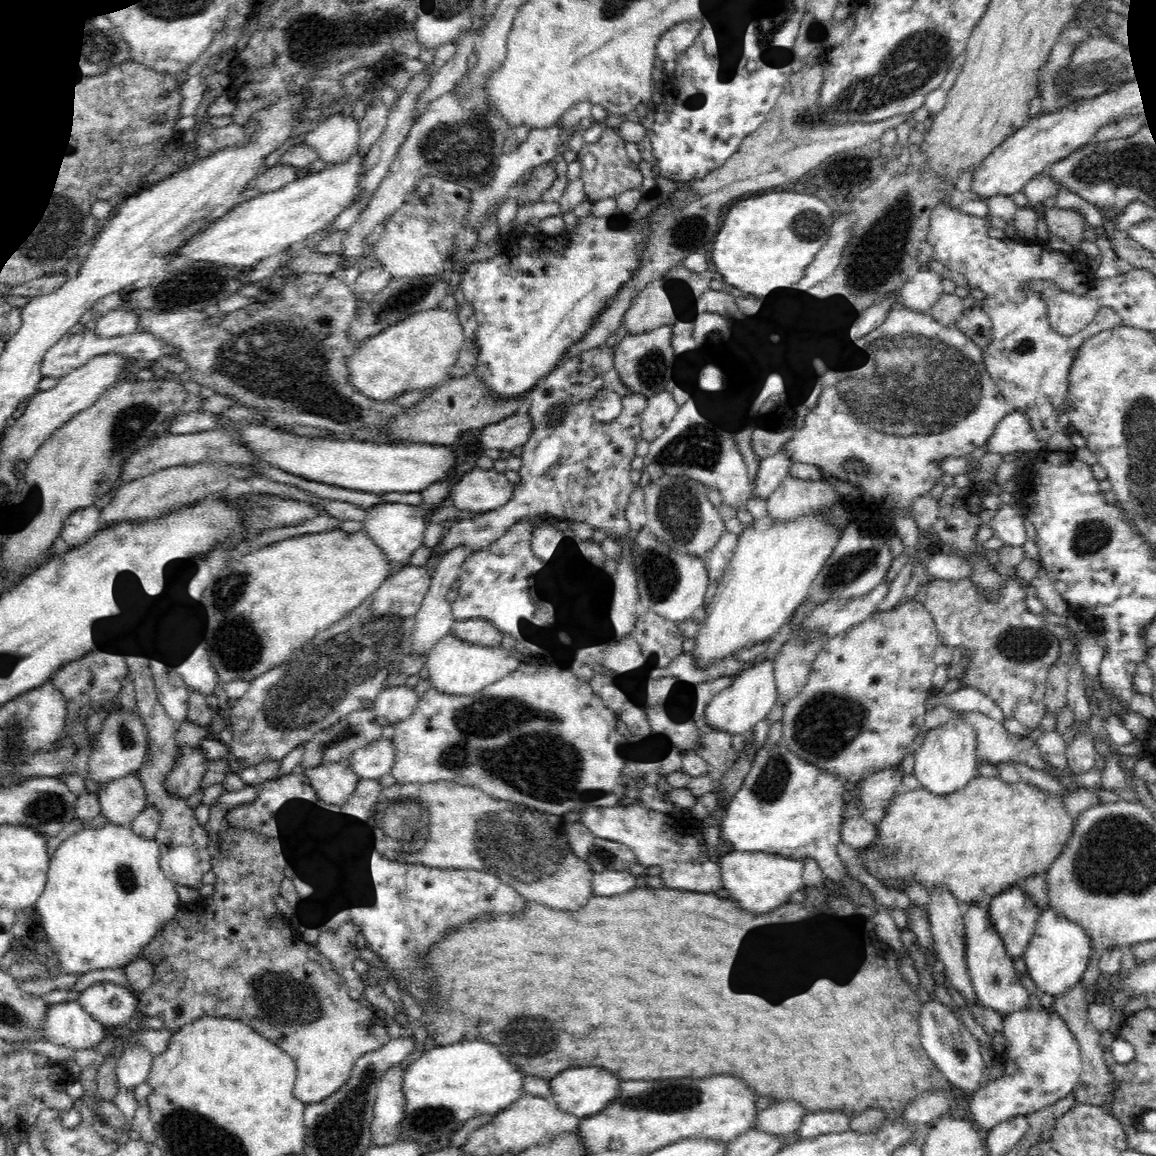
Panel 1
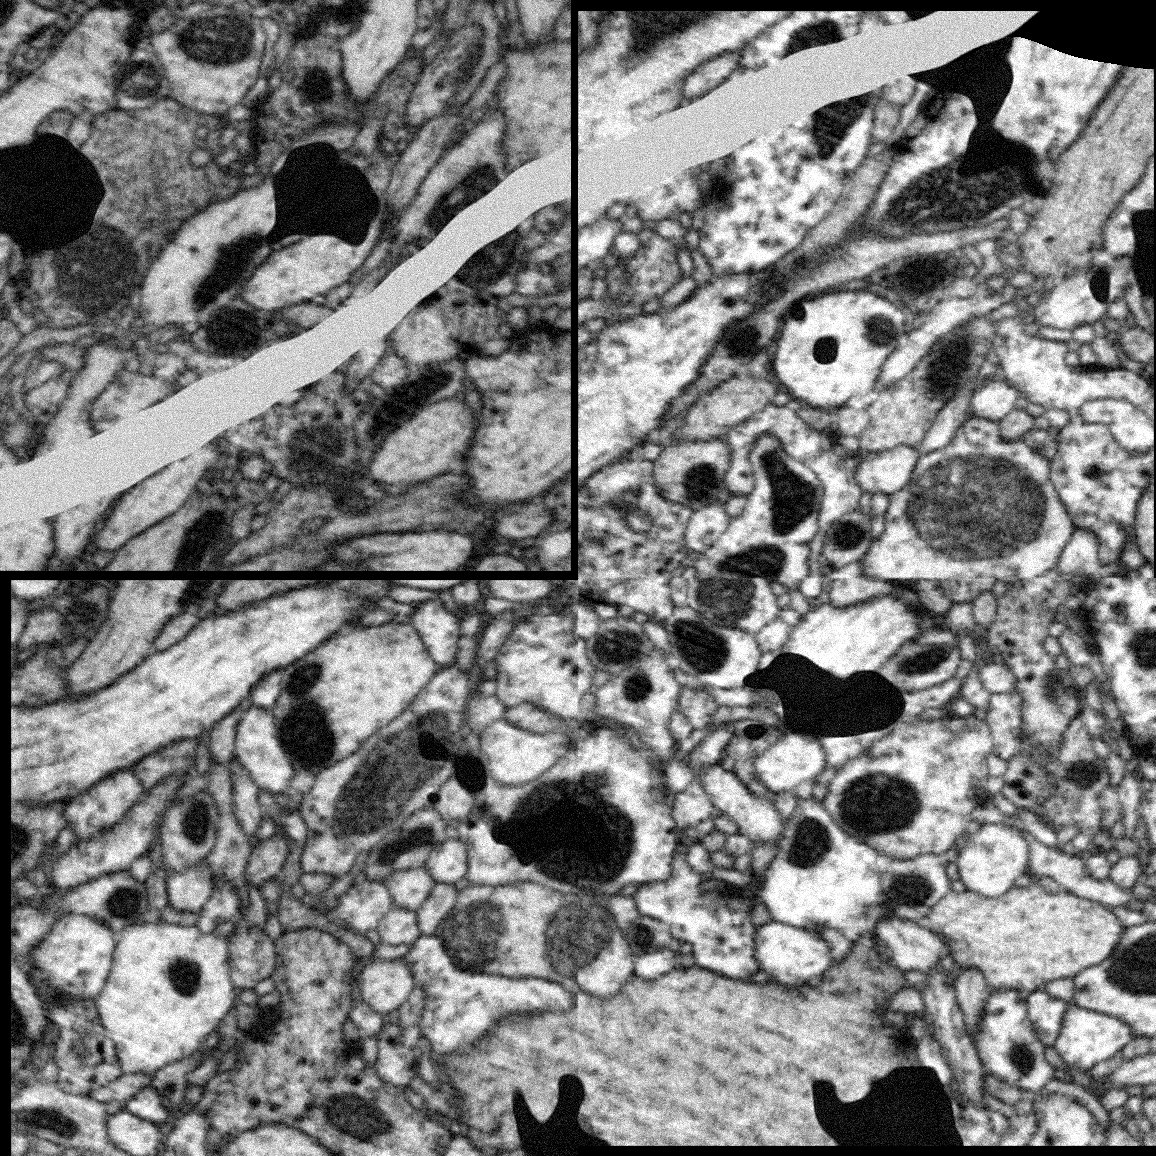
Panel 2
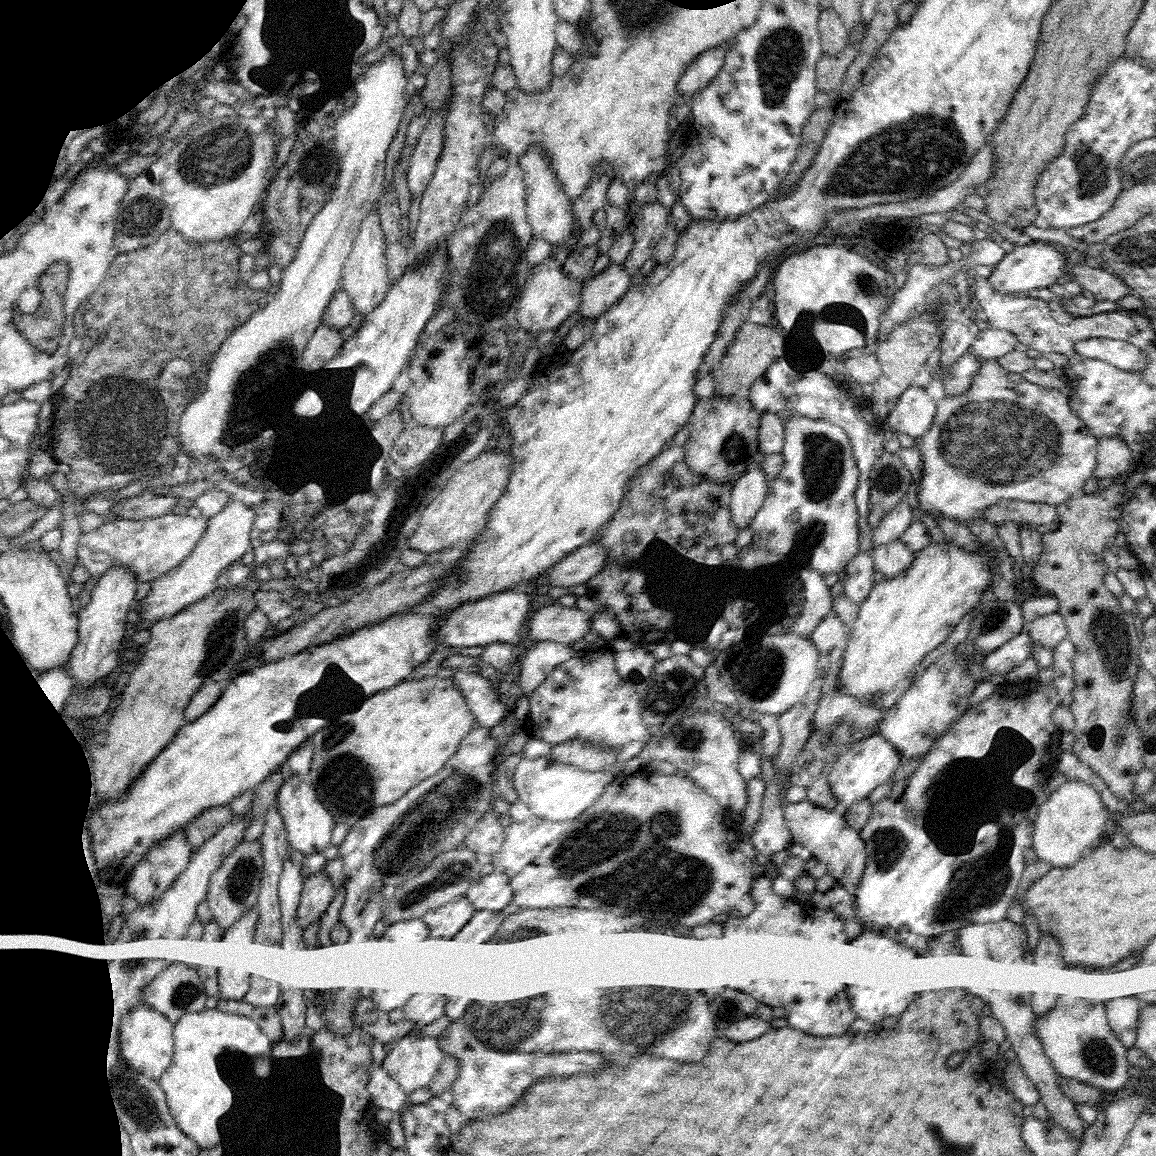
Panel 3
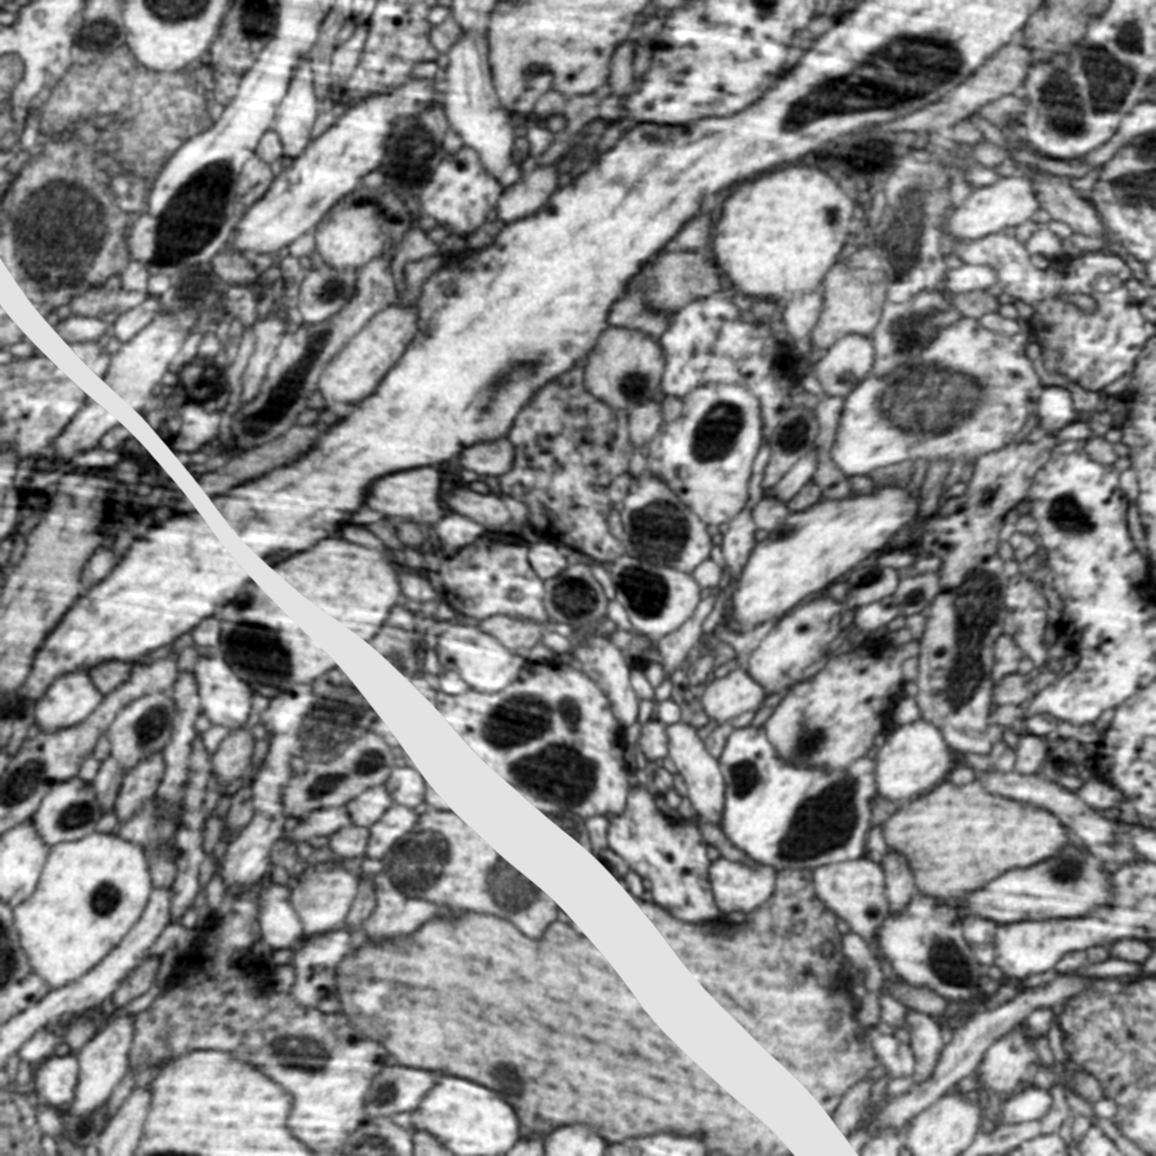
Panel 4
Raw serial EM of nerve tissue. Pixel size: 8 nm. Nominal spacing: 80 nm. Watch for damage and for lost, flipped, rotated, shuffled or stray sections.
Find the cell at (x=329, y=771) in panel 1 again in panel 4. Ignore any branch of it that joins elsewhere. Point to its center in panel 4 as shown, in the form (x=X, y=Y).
(x=365, y=810)

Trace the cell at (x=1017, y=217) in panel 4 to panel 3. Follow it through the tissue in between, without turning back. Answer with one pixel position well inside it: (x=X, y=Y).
(x=1035, y=266)

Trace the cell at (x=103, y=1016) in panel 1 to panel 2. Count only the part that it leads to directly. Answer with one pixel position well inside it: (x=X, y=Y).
(x=147, y=1105)

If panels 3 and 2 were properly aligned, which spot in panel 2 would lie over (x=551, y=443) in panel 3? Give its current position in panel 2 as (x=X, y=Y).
(x=522, y=403)

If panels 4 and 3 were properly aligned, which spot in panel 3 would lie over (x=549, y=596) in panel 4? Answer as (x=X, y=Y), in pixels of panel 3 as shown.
(x=643, y=699)

